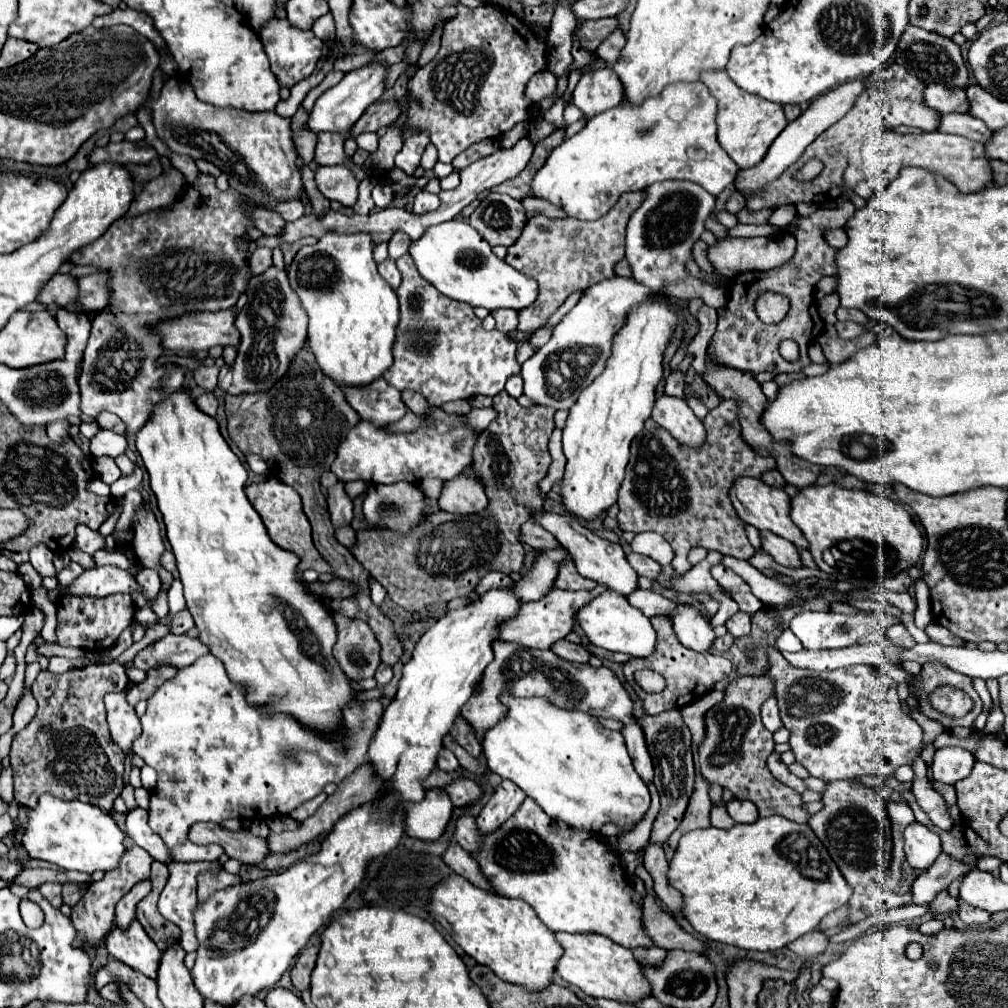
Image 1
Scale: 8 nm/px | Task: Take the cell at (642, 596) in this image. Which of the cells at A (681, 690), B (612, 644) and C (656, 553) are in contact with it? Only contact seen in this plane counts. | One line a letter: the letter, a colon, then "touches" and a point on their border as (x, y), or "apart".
A: touches (660, 615)
B: touches (637, 608)
C: apart

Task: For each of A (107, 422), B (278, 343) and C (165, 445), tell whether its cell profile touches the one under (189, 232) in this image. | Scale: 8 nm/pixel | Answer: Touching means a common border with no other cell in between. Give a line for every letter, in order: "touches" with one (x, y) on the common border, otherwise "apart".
A: touches (118, 416)
B: touches (248, 283)
C: touches (151, 416)

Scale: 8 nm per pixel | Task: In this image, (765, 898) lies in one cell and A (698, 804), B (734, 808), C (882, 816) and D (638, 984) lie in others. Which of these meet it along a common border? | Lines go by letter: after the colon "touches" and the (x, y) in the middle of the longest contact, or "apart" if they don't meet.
A: touches (689, 832)
B: touches (749, 822)
C: touches (833, 861)
D: apart

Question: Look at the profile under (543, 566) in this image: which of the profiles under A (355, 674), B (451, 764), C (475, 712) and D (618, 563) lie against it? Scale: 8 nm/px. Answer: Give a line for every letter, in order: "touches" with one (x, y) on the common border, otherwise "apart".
A: apart
B: touches (437, 756)
C: touches (490, 661)
D: touches (567, 549)

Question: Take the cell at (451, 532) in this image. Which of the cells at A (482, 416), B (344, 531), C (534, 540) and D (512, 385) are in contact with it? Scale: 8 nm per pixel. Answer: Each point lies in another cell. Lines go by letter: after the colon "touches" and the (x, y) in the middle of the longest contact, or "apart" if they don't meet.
A: touches (491, 420)
B: touches (355, 539)
C: touches (520, 529)
D: touches (510, 395)

